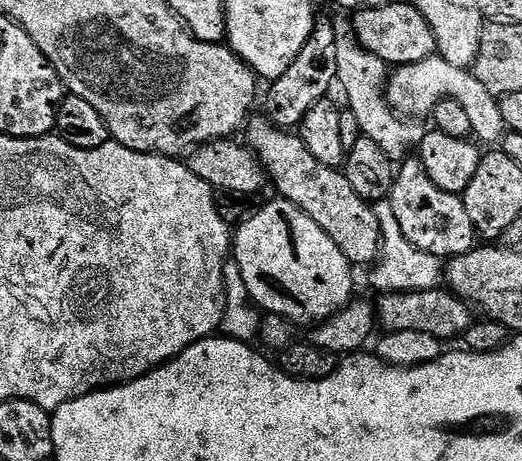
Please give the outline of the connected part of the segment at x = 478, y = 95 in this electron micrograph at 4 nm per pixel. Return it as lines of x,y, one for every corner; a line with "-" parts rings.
436,56
417,60
417,64
400,66
388,77
385,91
387,101
395,111
415,120
426,119
426,114
427,117
434,115
435,106
441,100
446,98
457,100
457,104
465,108
469,121
473,124
472,135
480,143
499,144
503,141
505,125
501,116
499,99
489,92
489,88
485,88
485,84
481,84
481,80
477,80
474,72
453,68
449,60

